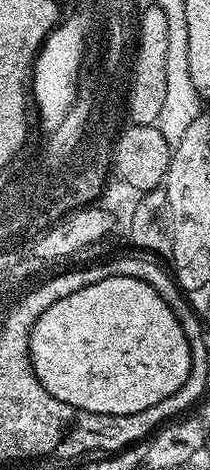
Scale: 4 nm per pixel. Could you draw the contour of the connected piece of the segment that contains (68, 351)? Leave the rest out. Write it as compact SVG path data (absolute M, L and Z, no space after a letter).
M121 275L94 281L78 289L76 293L70 293L70 297L62 297L62 301L54 301L54 305L50 305L50 309L46 309L32 325L28 336L28 354L32 361L32 372L36 374L38 381L46 389L46 393L50 393L50 397L58 397L58 401L66 401L66 405L70 405L80 413L110 415L140 413L144 409L149 409L150 406L157 405L171 394L176 394L192 372L192 350L186 333L182 325L178 325L178 317L174 317L170 305L166 305L166 301L162 301L160 294L150 285L146 285L146 281L138 281L134 277L122 277Z

